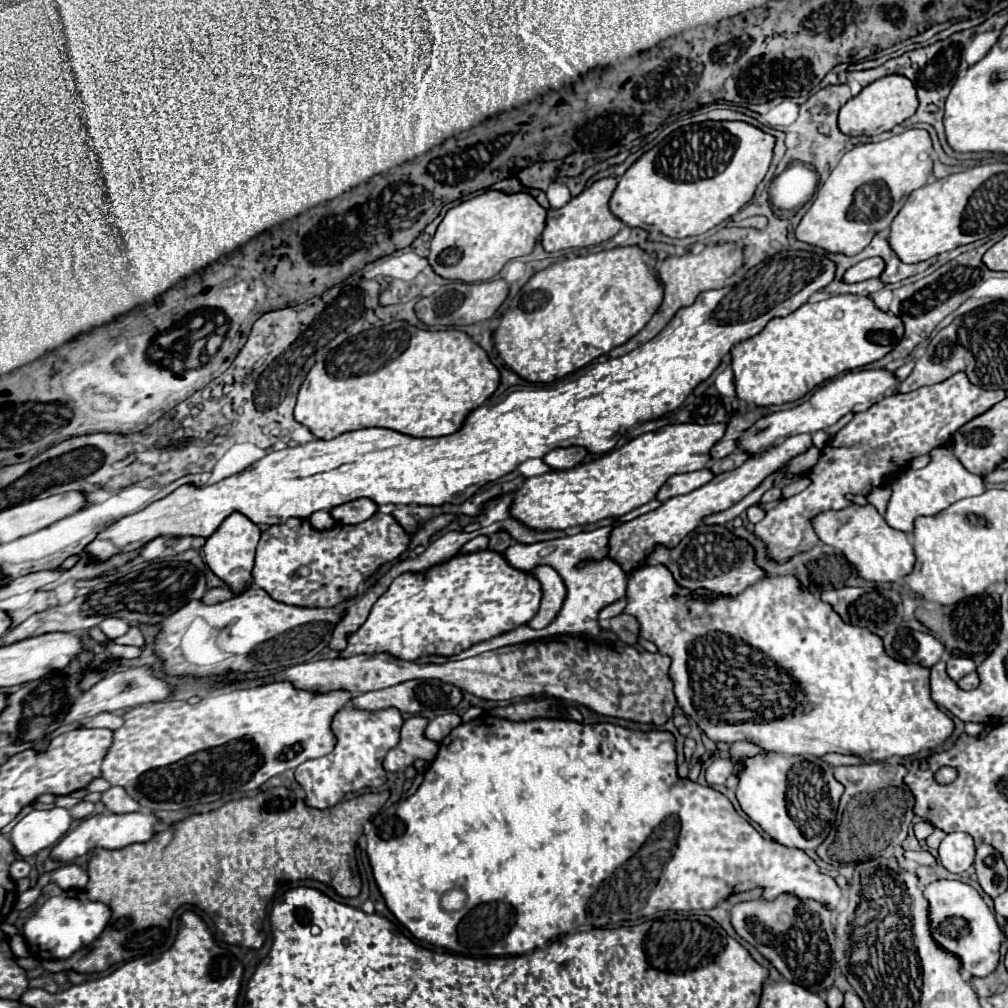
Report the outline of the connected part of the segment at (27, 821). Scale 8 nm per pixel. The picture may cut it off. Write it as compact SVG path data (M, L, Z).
M34 809L14 825L10 831L10 841L22 857L30 857L46 847L52 847L62 835L68 833L70 825L72 817L68 809Z

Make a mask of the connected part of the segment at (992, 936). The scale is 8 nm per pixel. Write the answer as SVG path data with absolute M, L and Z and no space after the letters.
M942 879L924 887L924 895L930 903L930 927L936 943L960 957L964 973L974 977L990 975L1000 959L1002 929L980 893L968 883Z

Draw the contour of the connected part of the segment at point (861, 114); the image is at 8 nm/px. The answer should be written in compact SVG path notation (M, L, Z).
M892 73L886 75L870 85L866 85L856 97L852 97L838 115L838 127L842 133L858 137L858 135L878 135L884 131L894 129L908 117L912 117L918 109L918 99L916 99L916 87L910 79L904 75Z

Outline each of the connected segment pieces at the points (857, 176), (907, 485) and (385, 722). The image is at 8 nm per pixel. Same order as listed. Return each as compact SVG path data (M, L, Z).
M906 129L904 133L892 135L886 141L856 145L852 151L848 151L840 159L840 163L834 167L830 177L818 187L814 203L810 205L810 209L802 217L800 225L796 227L796 237L804 243L818 245L830 253L836 253L836 251L840 251L844 255L860 253L872 241L872 237L876 233L890 227L892 219L902 209L904 197L910 195L910 191L926 185L926 181L932 173L930 153L932 153L932 141L930 141L930 135L926 129Z
M934 447L930 451L930 463L918 471L902 471L896 481L892 483L892 497L886 507L886 523L898 531L910 533L914 519L918 515L936 515L948 505L970 497L970 495L980 495L984 493L982 477L966 471L962 463L958 463L956 455L948 447Z
M352 705L342 707L342 711L338 711L332 719L332 731L336 737L334 751L322 759L308 759L296 767L296 781L306 791L306 803L316 809L328 809L334 807L346 793L372 789L386 783L382 761L388 749L398 745L402 721L400 711L394 707L382 711L360 711Z

